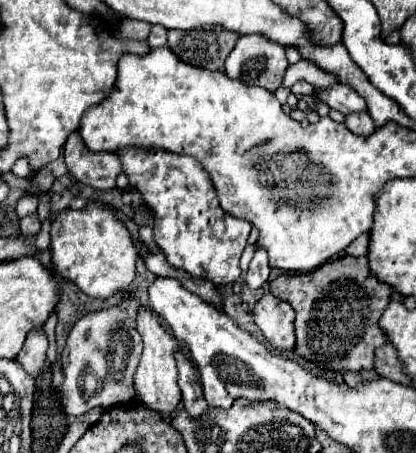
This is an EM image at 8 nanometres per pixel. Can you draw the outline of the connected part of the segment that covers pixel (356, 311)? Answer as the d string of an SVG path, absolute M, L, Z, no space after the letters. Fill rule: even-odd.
M342 256L306 274L280 274L270 282L270 292L290 302L292 308L296 310L296 352L298 356L306 358L308 362L316 366L330 368L336 372L372 370L374 348L386 344L386 336L382 334L382 330L378 330L378 318L382 316L382 310L386 310L392 290L386 288L386 284L378 282L370 274L368 258Z

